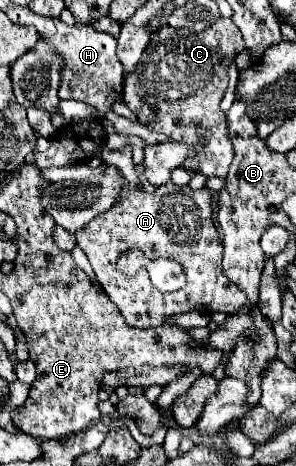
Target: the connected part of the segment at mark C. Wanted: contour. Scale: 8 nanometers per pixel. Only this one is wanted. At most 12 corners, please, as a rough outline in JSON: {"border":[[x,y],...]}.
{"border":[[222,17],[202,33],[162,25],[122,101],[186,159],[226,177],[220,101],[244,39]]}

